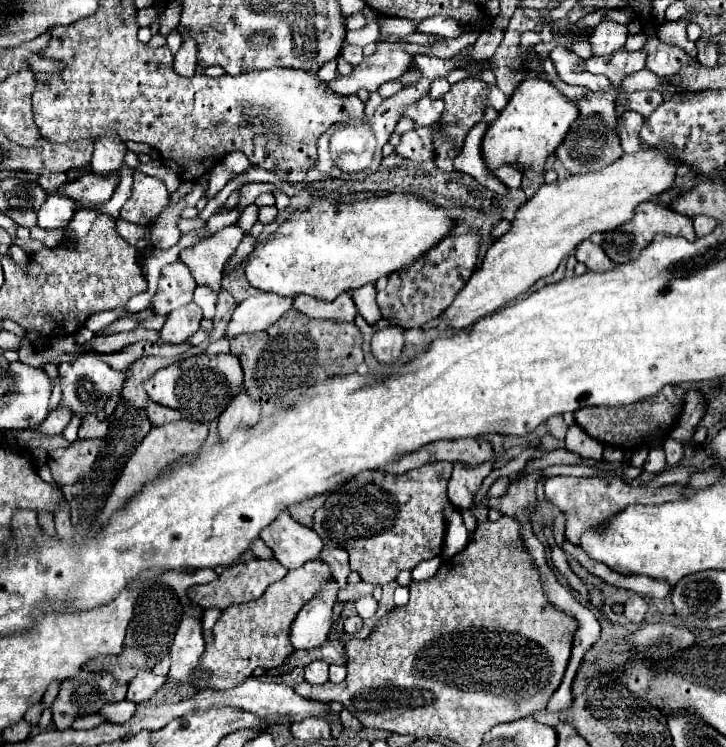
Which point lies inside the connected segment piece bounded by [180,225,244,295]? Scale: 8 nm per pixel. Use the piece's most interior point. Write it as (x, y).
(206, 260)

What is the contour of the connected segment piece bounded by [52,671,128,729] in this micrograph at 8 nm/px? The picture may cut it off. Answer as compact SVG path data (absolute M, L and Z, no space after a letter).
M82 671L78 677L62 681L60 693L52 703L52 721L58 729L66 729L76 715L96 713L104 703L124 701L126 691L128 685L118 683L112 673Z

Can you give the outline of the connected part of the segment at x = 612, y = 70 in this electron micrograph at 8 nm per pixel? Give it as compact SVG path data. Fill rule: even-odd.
M620 47L618 51L610 53L610 55L586 59L584 67L590 73L606 75L612 83L620 83L626 75L644 69L646 57L648 57L648 53L644 49L628 51L626 47Z

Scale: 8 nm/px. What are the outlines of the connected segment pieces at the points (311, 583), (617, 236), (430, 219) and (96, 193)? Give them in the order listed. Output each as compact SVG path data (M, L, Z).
M324 561L304 563L298 569L290 569L280 581L272 583L260 599L224 609L222 617L212 629L212 639L206 641L198 669L188 679L186 687L192 691L228 689L234 687L234 683L240 679L252 675L256 667L280 667L294 651L290 643L290 627L298 611L306 599L312 599L322 589L330 575L330 567Z
M646 201L646 203L640 203L640 207L636 209L636 215L632 221L624 223L622 227L618 229L612 229L612 231L606 231L604 233L604 241L602 241L602 249L604 253L614 261L614 263L626 263L628 259L634 259L642 249L644 245L648 245L652 241L652 237L656 233L670 233L670 235L680 235L680 237L686 237L688 241L694 241L696 239L696 233L694 233L694 227L692 227L692 219L690 217L684 217L684 215L678 215L674 213L672 209L660 205L660 203L654 203L654 201Z
M390 193L354 203L330 203L324 197L316 197L308 209L294 211L266 241L258 241L254 245L254 251L246 259L244 275L248 283L260 291L290 297L306 293L332 301L344 291L350 293L366 283L374 283L380 277L388 277L404 267L410 267L416 259L448 237L454 225L456 221L448 217L446 207L440 207L420 195Z
M120 169L108 175L98 175L90 171L90 173L84 173L80 179L66 183L58 193L74 199L76 205L100 207L112 197L118 183L120 183Z

